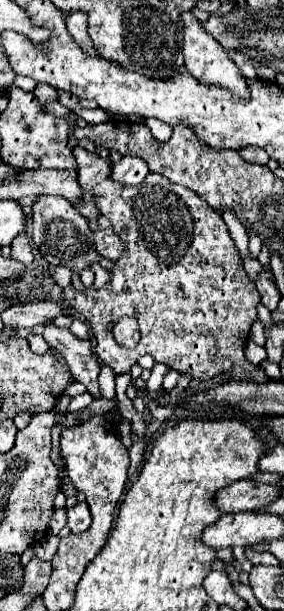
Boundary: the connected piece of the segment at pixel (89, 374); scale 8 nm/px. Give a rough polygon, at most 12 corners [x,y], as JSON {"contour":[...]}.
{"contour":[[45,324],[43,338],[57,348],[75,382],[99,398],[99,362],[91,342]]}

